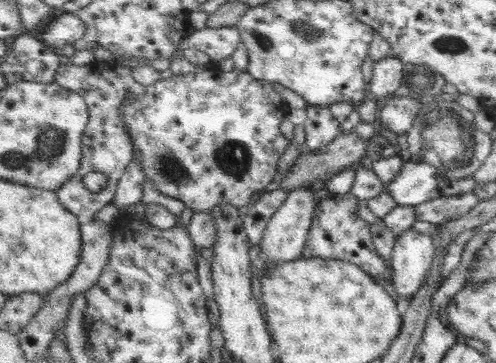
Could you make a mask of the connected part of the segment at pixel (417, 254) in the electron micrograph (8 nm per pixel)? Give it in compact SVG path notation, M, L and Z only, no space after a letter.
M412 228L397 236L393 256L390 258L394 271L391 273L391 283L401 299L411 299L418 290L425 288L424 283L435 262L435 255L435 239L432 235L420 233Z

